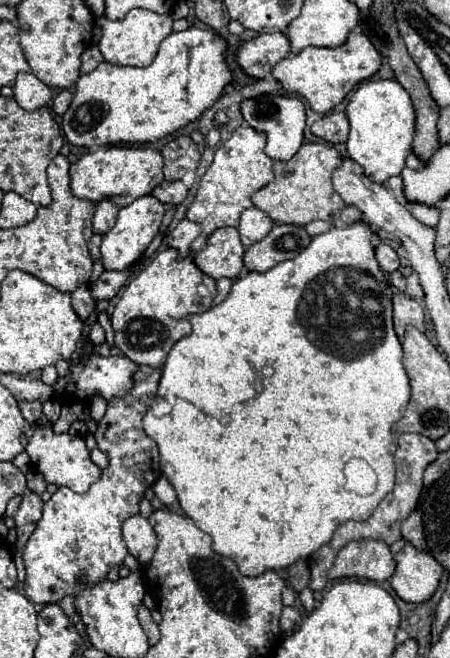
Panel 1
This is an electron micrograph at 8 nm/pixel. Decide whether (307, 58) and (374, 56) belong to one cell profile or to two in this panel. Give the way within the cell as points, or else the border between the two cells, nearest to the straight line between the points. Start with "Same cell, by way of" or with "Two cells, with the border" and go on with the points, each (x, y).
Same cell, by way of (308, 52), (343, 55)

